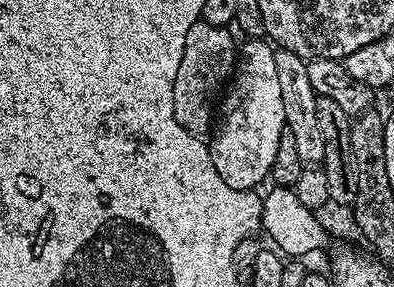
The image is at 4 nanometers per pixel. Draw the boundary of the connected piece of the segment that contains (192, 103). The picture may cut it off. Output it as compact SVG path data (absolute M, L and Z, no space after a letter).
M203 21L190 25L190 29L186 31L186 49L182 49L182 62L178 64L178 77L174 77L172 82L176 126L201 137L213 130L212 110L215 107L217 110L218 100L226 84L233 78L237 63L238 39L228 27L210 25Z

